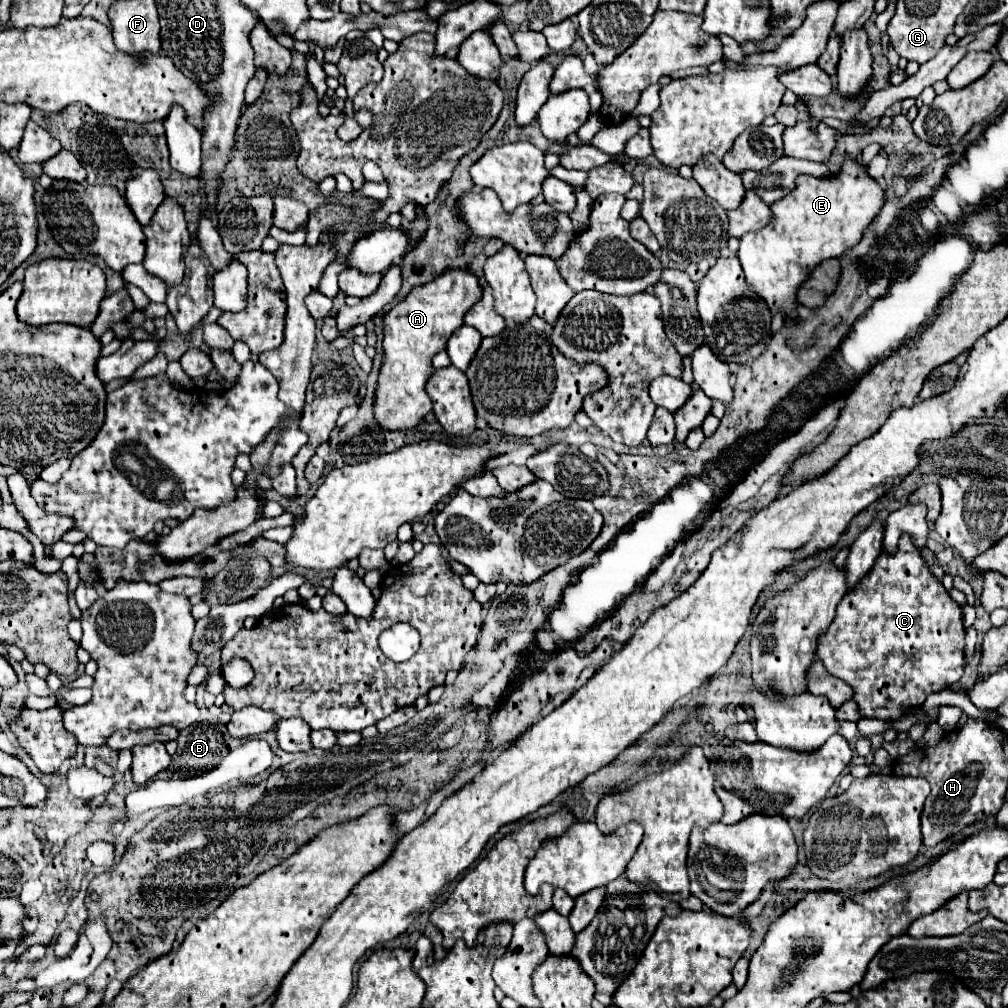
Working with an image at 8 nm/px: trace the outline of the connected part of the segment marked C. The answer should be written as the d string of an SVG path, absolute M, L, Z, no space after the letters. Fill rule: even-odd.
M902 536L900 538L900 544L898 544L898 552L894 556L890 554L882 554L876 564L874 564L874 572L870 572L870 576L866 576L866 580L862 580L862 584L858 584L858 588L854 588L854 592L848 592L842 602L838 604L836 608L836 618L834 622L830 624L830 628L826 630L826 636L820 640L820 646L818 646L818 658L824 662L826 670L848 682L852 688L854 688L854 700L858 702L860 706L860 712L862 716L868 716L868 718L880 718L880 720L896 720L900 718L902 714L906 714L910 708L918 708L924 704L926 696L928 694L934 694L934 692L940 692L944 688L948 688L950 684L958 682L964 674L964 622L962 622L962 608L960 604L956 604L948 592L944 590L942 582L938 582L930 570L928 570L928 564L922 560L920 552L914 548L912 540L908 536Z

